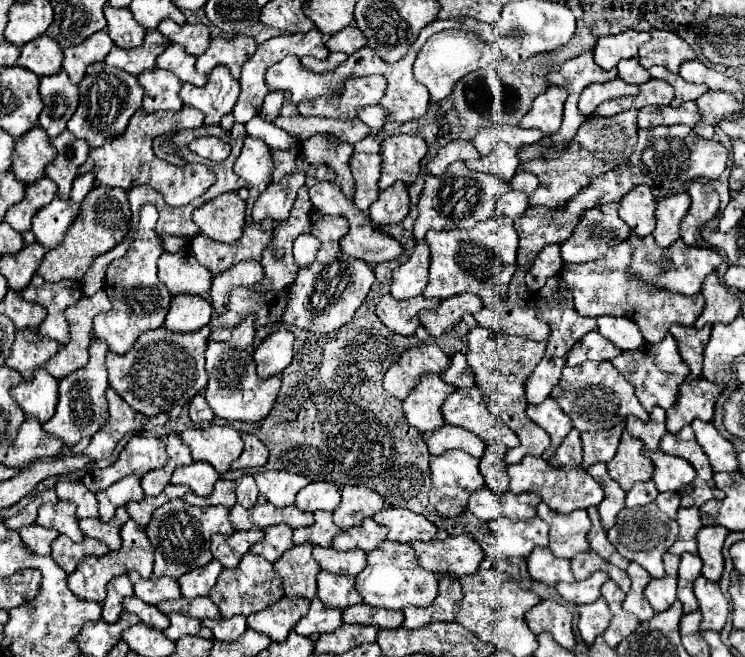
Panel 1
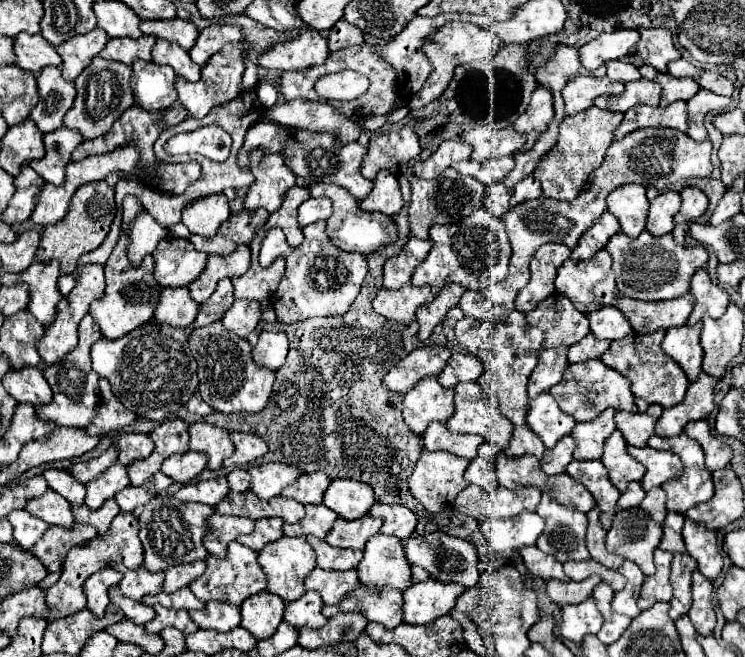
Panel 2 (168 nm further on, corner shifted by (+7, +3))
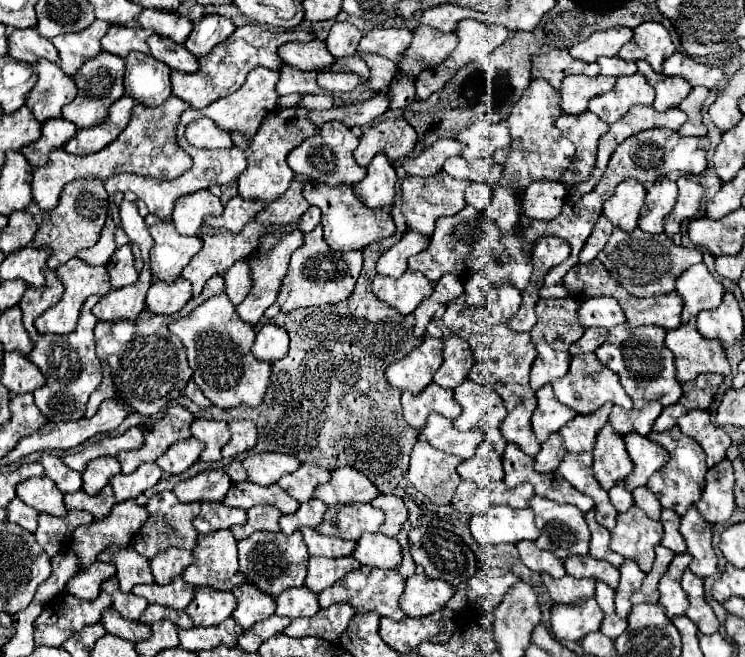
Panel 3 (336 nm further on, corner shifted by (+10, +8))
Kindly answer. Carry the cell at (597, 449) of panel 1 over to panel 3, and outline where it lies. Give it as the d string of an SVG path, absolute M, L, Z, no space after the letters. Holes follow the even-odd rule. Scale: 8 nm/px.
M608 402L602 408L598 408L596 412L586 414L586 416L576 416L574 420L570 420L566 424L560 430L566 452L592 452L592 448L596 444L596 434L608 422L610 408L612 408L612 404Z

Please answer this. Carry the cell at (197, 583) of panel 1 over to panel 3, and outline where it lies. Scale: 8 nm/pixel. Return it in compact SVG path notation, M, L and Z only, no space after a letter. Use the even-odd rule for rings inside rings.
M170 548L168 552L162 552L162 556L154 556L150 564L156 584L170 584L174 576L180 576L192 564L192 558L192 552L184 552L178 548Z

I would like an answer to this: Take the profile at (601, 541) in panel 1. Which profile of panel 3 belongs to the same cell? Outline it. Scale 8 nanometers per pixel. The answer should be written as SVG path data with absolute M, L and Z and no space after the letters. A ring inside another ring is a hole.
M594 510L586 512L586 522L588 522L590 532L592 532L592 540L590 540L590 556L594 556L594 558L598 558L598 560L606 560L606 562L610 562L612 566L618 568L618 566L624 562L624 556L612 552L612 550L608 548L610 532L608 532L604 526L600 526L600 524L596 522L596 512L594 512Z

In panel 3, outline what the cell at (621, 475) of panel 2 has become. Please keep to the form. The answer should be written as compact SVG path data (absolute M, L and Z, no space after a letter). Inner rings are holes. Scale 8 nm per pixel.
M606 424L598 432L592 454L594 454L594 476L604 490L610 490L616 482L624 480L628 472L632 472L632 460L624 448L624 440L614 432L610 424Z

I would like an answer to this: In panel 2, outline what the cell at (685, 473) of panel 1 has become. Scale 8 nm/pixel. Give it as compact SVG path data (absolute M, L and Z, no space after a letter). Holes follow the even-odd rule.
M627 447L627 453L647 469L645 477L641 479L645 491L663 485L683 471L681 459L671 451L655 451L651 447Z

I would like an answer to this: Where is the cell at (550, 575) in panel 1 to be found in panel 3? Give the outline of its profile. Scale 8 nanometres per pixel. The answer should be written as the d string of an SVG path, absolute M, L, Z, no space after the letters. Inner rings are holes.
M522 540L516 544L518 552L520 552L520 560L524 566L528 566L530 570L534 572L546 572L554 578L562 578L566 576L566 570L562 566L562 560L552 556L552 552L548 550L540 550L534 542L528 542L528 540Z

